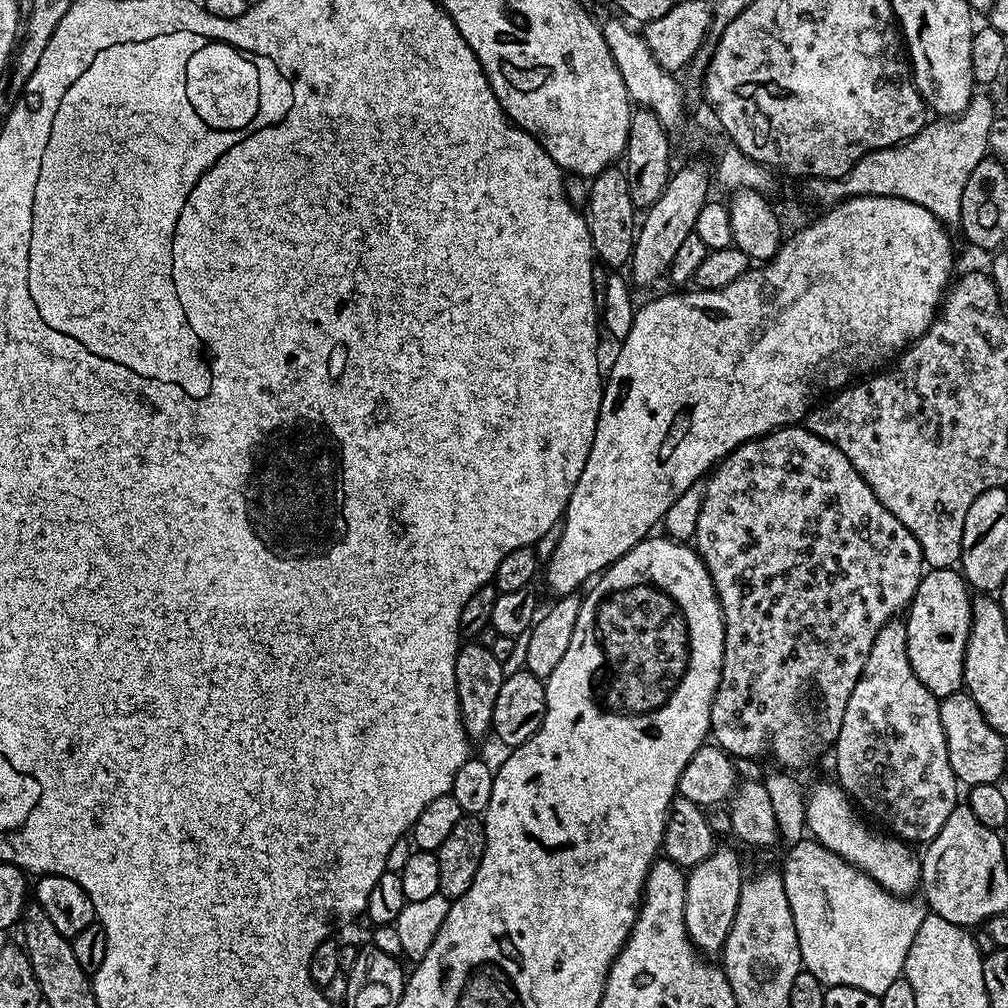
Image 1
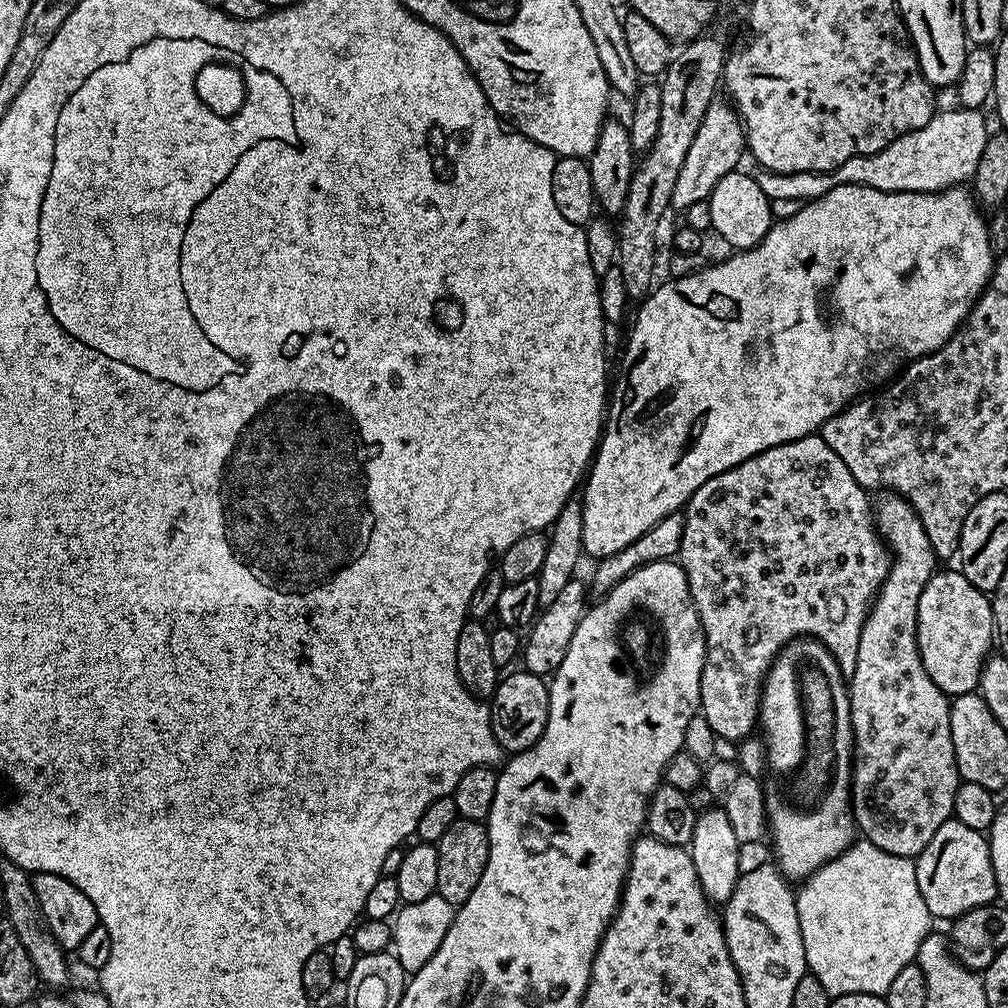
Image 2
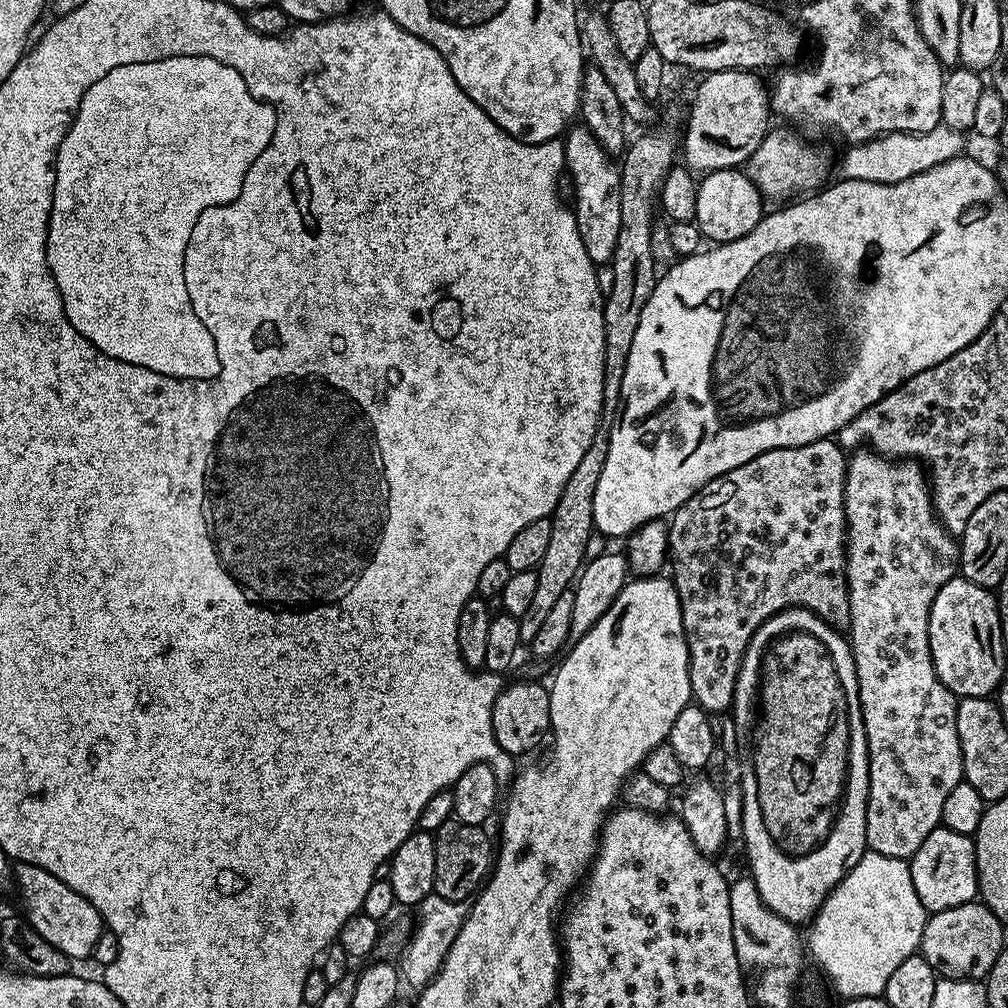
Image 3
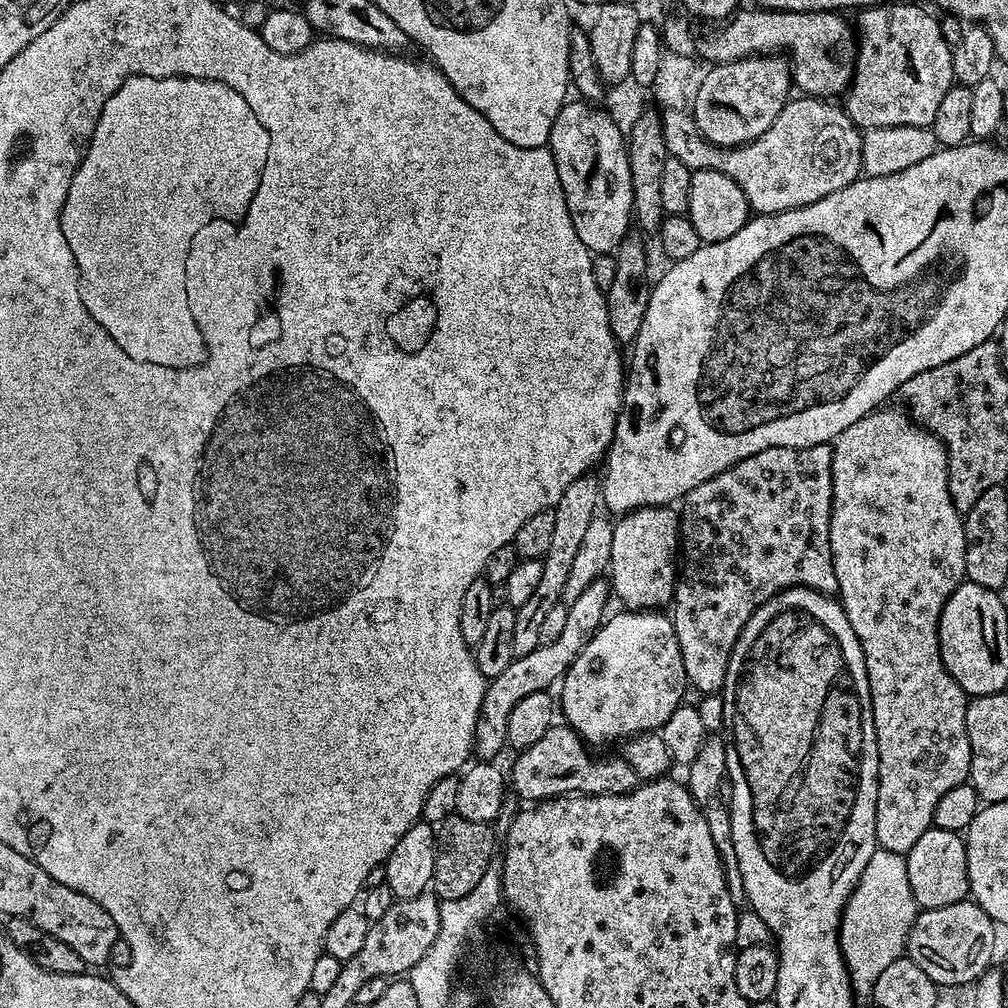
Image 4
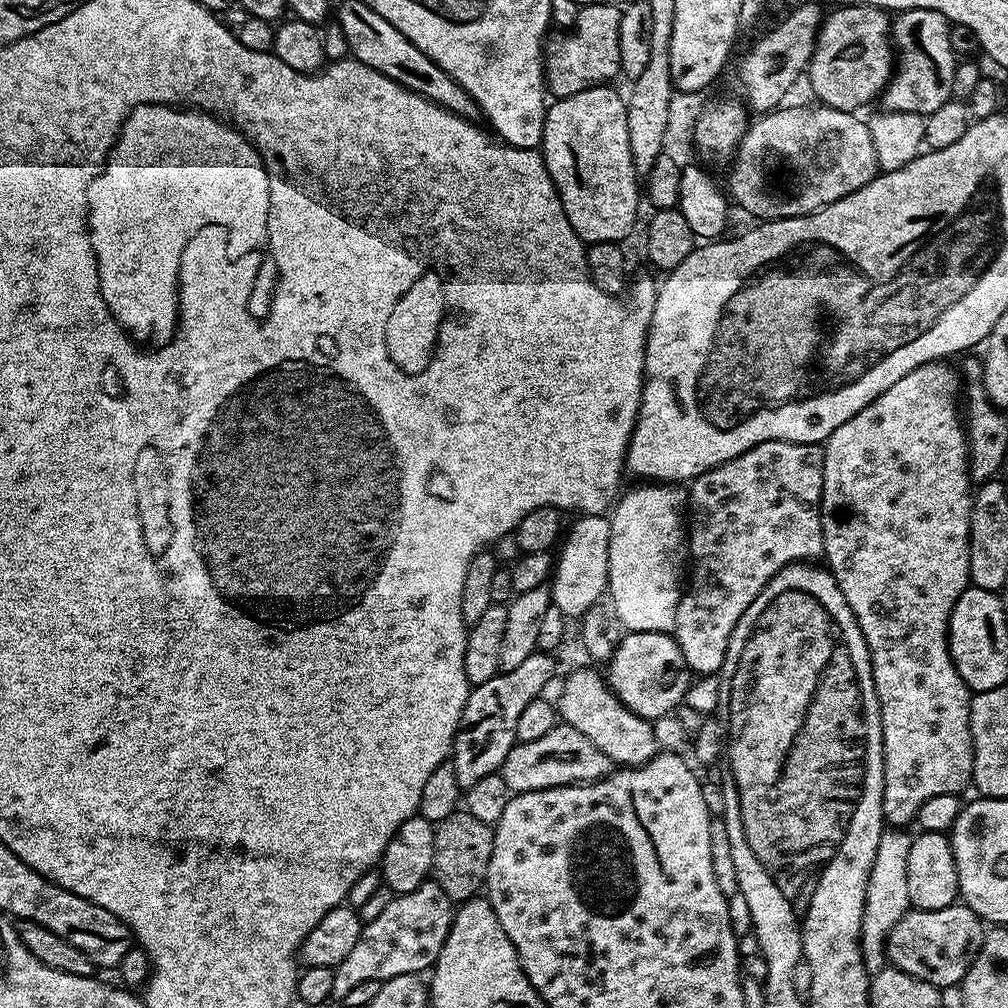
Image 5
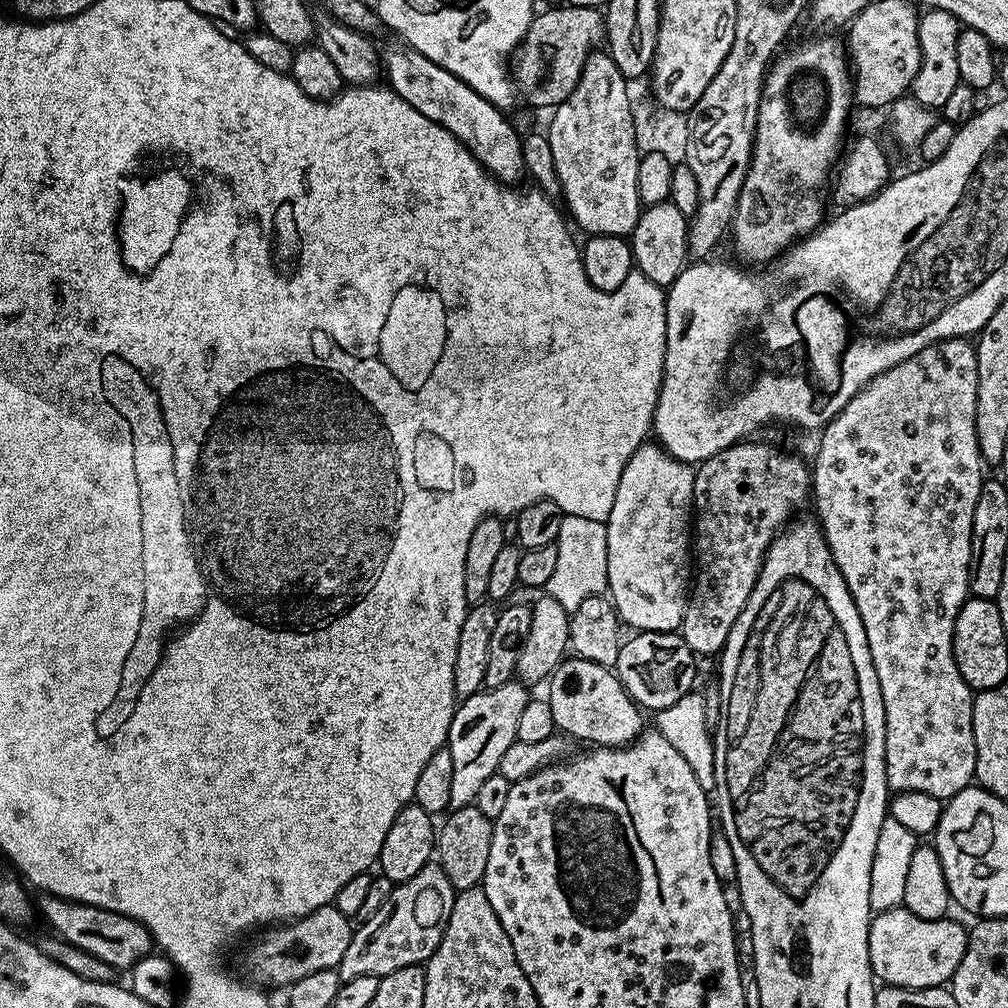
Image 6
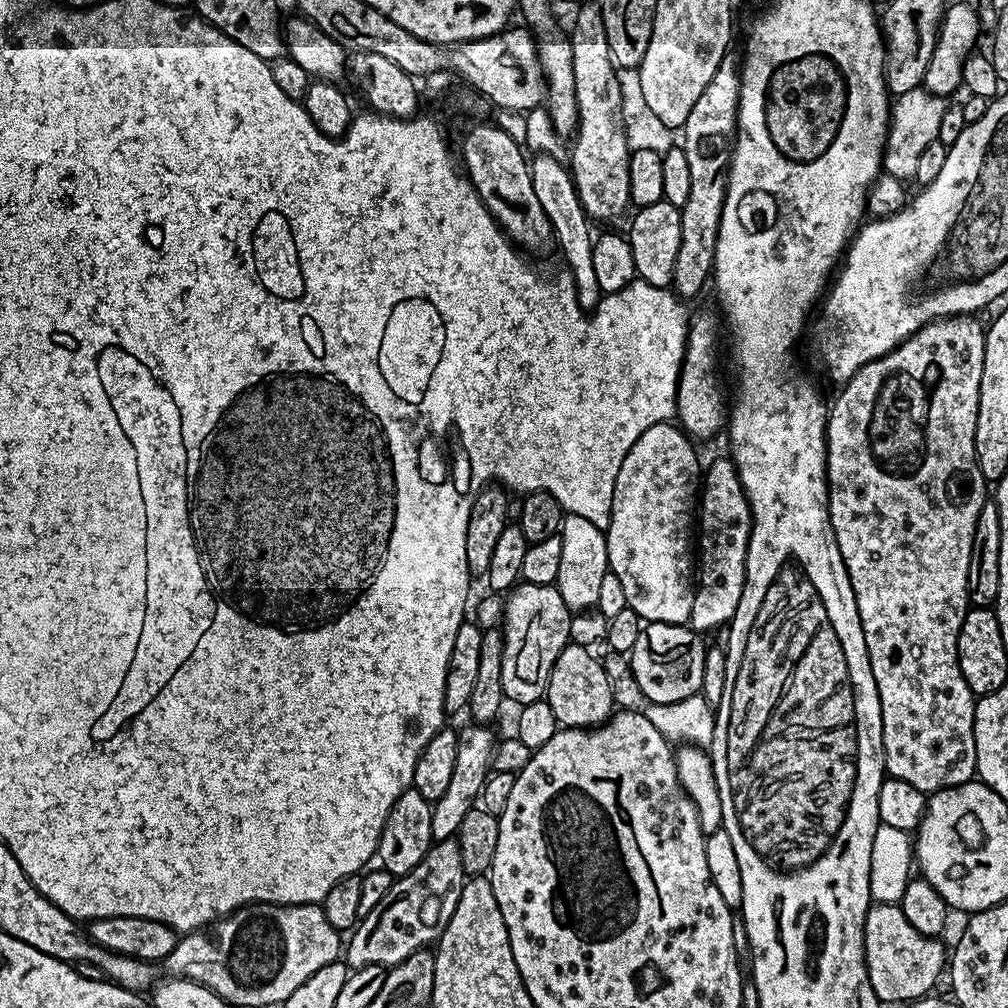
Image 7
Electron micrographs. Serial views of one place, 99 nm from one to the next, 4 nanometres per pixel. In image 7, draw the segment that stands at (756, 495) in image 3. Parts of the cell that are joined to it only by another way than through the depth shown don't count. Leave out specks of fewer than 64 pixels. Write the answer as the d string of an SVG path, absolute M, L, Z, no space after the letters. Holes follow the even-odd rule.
M731 459L707 465L698 496L698 579L690 627L697 634L732 623L746 578L746 550L752 533L752 511Z

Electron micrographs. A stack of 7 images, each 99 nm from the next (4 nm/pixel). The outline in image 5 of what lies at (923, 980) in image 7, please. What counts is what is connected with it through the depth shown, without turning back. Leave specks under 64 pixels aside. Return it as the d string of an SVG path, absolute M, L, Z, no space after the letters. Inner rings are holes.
M963 902L951 904L942 910L909 910L888 936L886 960L891 967L947 990L951 984L952 987L959 985L966 970L970 970L978 950L982 950L985 931L985 921Z

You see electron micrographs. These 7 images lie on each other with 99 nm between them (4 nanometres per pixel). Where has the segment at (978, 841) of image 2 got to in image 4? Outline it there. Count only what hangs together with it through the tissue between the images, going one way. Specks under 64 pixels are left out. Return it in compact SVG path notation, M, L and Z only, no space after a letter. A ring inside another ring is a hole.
M930 827L906 854L910 890L921 909L950 906L965 899L968 891L965 837L959 832Z

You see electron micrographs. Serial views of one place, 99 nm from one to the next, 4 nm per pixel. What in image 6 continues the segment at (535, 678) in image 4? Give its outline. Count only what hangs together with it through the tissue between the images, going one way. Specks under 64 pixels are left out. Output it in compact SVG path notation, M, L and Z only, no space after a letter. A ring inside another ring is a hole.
M513 682L497 688L484 688L457 703L446 745L450 750L450 759L454 762L454 779L450 781L452 808L475 805L482 782L499 772L502 754L506 754L506 750L510 750L517 739L518 722L529 699L529 689L523 683Z

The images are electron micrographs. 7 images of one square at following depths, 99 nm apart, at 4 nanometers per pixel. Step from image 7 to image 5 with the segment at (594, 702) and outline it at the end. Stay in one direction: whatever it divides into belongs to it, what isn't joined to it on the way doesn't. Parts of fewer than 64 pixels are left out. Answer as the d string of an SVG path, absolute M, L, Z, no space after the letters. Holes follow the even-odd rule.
M595 667L578 669L566 675L562 698L558 705L558 716L561 721L574 730L586 734L606 758L610 758L616 766L635 766L645 764L661 751L655 740L653 721L644 716L634 714L614 695L608 686L607 679L595 672Z

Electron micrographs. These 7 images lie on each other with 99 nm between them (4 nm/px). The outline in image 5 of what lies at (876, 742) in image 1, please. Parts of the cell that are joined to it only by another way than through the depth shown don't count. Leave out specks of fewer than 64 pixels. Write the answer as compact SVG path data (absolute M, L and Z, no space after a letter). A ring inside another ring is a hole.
M932 360L928 364L919 364L914 370L910 370L910 374L906 374L902 378L898 378L898 382L894 382L894 386L890 386L890 390L886 390L882 394L878 394L878 398L874 398L874 402L867 404L862 410L858 410L854 414L854 418L850 418L846 422L842 422L842 426L838 426L838 430L834 430L828 439L823 441L824 450L824 469L822 470L822 506L820 513L822 514L822 530L824 531L824 554L823 559L828 560L826 563L827 571L831 572L836 580L836 585L842 590L842 594L846 598L846 602L850 606L850 610L856 616L858 626L864 635L864 641L868 647L868 656L872 660L872 677L874 678L874 686L878 694L878 702L880 703L880 721L882 722L882 746L884 747L884 801L882 802L882 810L884 811L884 823L893 829L900 830L904 824L912 824L916 819L920 804L926 802L926 798L938 798L938 794L960 794L963 793L964 787L969 787L972 778L972 735L970 734L970 690L966 686L966 682L956 672L956 667L952 661L952 655L948 649L948 623L950 622L950 614L954 610L956 600L964 593L965 588L969 587L970 581L968 571L970 570L970 546L968 545L968 535L970 534L970 522L972 521L972 498L974 495L974 481L968 470L968 437L966 435L965 425L962 423L962 412L958 407L958 397L962 392L962 380L956 372L951 368L951 363L944 360Z

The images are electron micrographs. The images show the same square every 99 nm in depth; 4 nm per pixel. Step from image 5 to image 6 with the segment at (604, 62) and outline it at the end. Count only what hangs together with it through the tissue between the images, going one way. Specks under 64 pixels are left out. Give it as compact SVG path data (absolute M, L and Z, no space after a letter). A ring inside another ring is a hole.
M569 3L569 8L548 8L545 12L537 11L526 30L524 40L514 53L514 61L510 75L518 89L522 100L533 104L536 108L555 110L570 94L574 94L574 86L578 86L578 78L582 78L582 70L588 57L601 47L605 39L604 17L595 8L583 8L576 3Z

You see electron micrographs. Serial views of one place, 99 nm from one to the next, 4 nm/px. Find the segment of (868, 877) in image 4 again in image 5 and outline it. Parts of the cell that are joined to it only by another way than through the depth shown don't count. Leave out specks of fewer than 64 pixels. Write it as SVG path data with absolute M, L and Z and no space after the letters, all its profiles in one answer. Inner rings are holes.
M904 830L884 831L878 842L878 854L874 854L860 931L860 953L864 955L864 969L870 974L881 972L886 967L888 936L910 910L906 890L906 858L910 858L912 836L906 833Z

